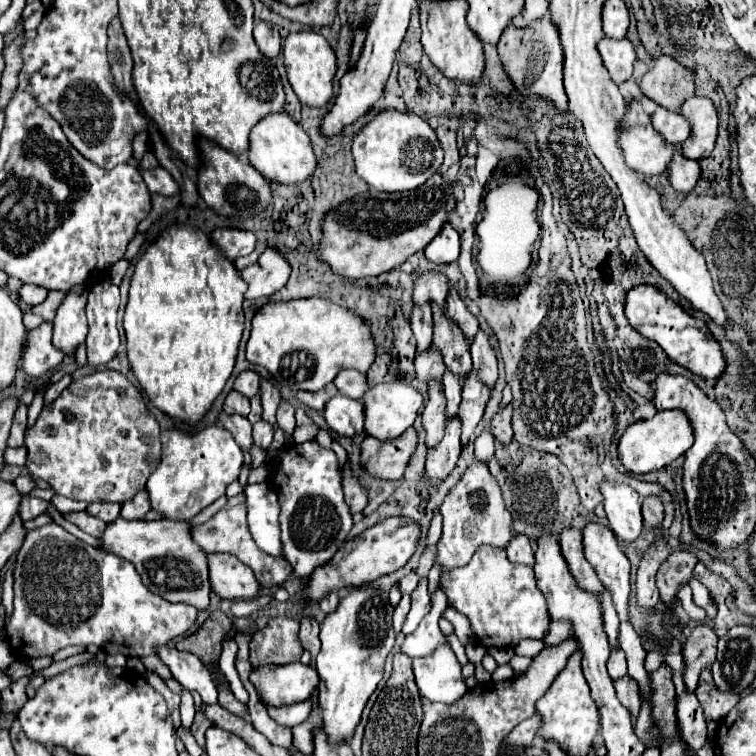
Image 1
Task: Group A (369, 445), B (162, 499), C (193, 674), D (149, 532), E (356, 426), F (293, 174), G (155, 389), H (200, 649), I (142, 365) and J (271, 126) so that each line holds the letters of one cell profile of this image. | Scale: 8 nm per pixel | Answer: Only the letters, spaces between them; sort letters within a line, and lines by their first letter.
A
B
C
D
E
F J
G I
H

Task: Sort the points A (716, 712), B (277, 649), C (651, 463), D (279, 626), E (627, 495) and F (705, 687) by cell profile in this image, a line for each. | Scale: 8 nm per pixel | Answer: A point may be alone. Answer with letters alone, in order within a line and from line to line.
A F
B D
C
E

